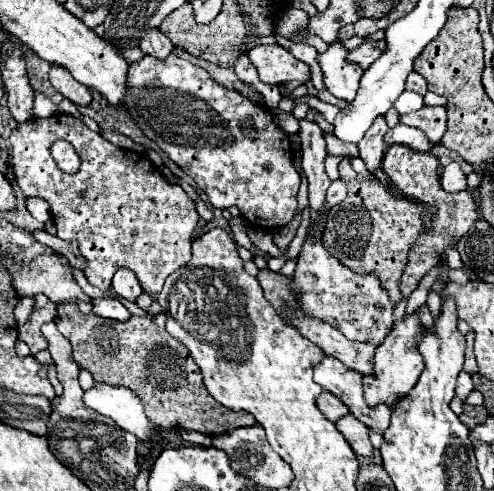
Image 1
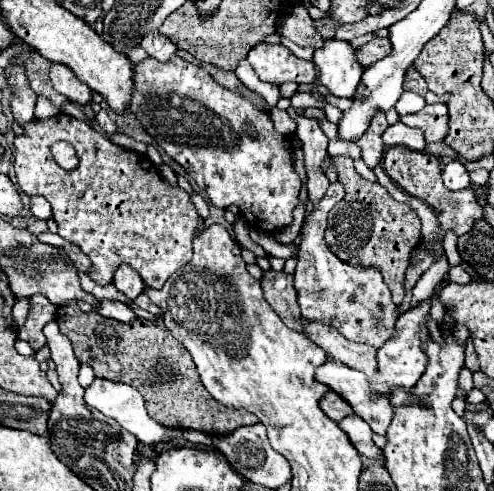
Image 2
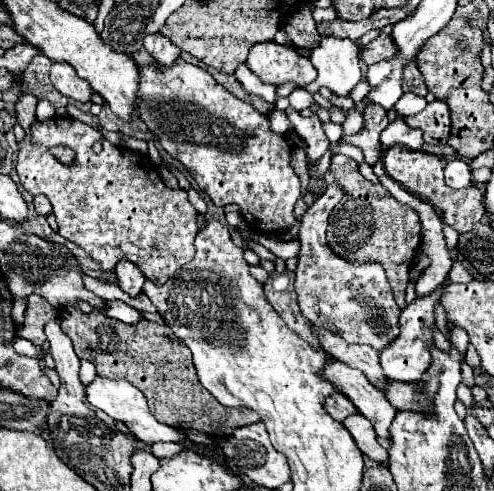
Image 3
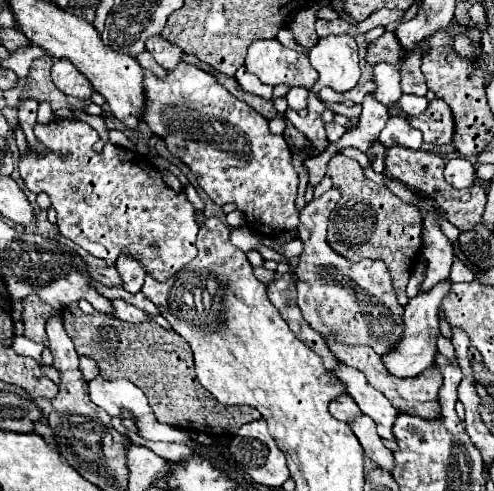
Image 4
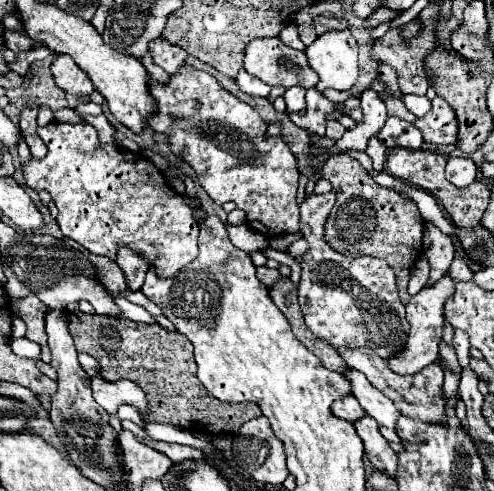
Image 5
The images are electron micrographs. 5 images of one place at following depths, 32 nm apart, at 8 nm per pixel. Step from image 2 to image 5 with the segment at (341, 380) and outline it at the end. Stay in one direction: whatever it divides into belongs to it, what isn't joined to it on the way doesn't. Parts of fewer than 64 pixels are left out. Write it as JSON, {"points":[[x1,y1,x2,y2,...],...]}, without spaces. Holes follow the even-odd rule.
{"points":[[346,368,342,374,352,384,352,396,360,402,362,410,378,422,380,434,388,442,400,442,400,438,396,434,396,420,400,418,400,412,392,404,392,400,388,400,380,390,372,388,372,384,368,382,368,378,362,372]]}

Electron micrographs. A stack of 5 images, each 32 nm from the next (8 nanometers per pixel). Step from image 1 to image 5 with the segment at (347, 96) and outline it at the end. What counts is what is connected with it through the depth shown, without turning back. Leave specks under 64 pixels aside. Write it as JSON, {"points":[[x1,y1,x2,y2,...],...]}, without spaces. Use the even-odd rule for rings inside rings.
{"points":[[350,30,328,32,328,34,318,36,318,40,306,48,306,56,308,56,310,68,316,70,320,76,320,80,314,88,318,88,318,90,324,90,324,88,348,90,356,84,356,80,358,80,358,44]]}

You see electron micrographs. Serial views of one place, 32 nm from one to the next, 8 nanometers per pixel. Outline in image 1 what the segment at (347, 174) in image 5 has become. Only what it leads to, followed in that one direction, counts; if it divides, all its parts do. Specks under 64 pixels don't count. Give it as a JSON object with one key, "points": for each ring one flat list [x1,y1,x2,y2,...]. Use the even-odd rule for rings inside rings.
{"points":[[348,158,340,162,340,180,346,182,348,196,338,206,332,206,322,244,336,260,340,260,340,264,352,268,352,272,372,272,374,276,378,276,380,284,384,284,384,288,388,290,392,304,398,304,398,282,408,262,408,250,426,228,422,212,412,200,394,198,378,178,356,174]]}

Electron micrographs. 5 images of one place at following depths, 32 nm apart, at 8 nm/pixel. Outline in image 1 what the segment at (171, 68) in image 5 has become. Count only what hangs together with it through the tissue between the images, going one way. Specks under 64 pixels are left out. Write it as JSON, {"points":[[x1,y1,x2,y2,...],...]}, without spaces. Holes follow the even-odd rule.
{"points":[[154,28,154,30,150,30,150,32,140,40,138,48,140,48,144,54,148,54,148,56,166,58,168,54,172,54,174,44,172,44,164,34,160,34,158,28]]}

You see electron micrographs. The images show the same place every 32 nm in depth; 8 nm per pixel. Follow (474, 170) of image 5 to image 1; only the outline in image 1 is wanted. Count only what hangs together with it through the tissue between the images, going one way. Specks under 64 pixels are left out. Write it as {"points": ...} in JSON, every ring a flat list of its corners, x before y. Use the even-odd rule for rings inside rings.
{"points":[[450,162,448,166,442,168,440,184,446,192,460,192,460,190,466,188,466,176,464,176,458,162]]}

